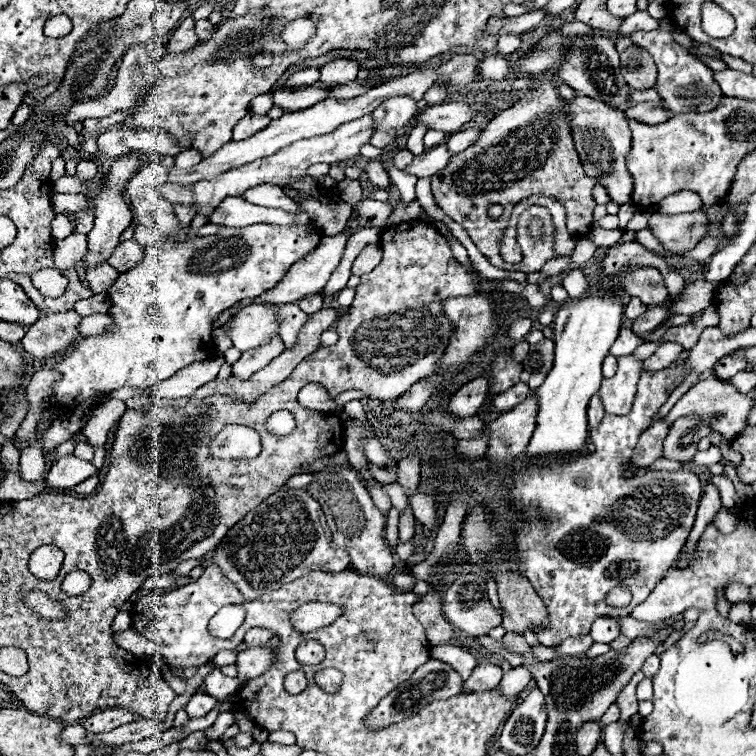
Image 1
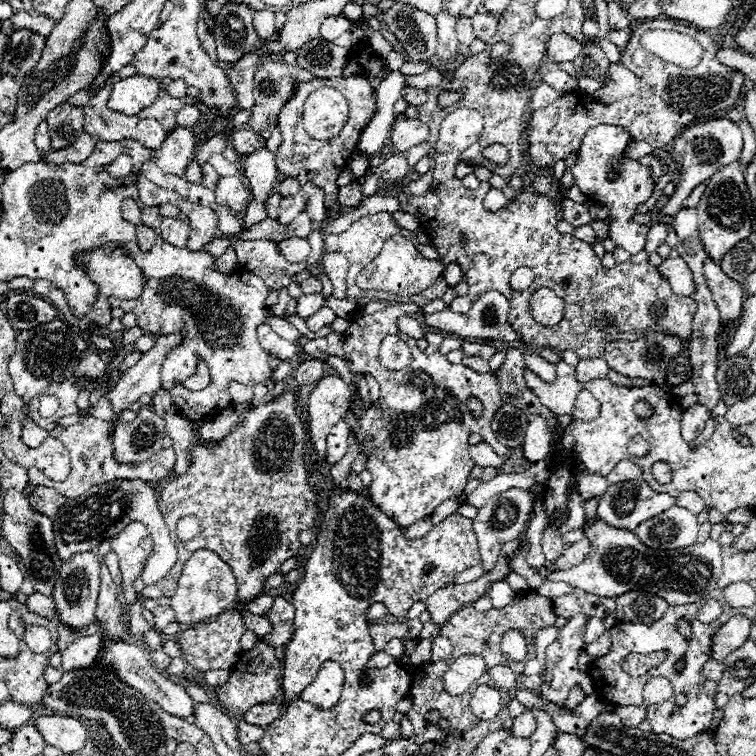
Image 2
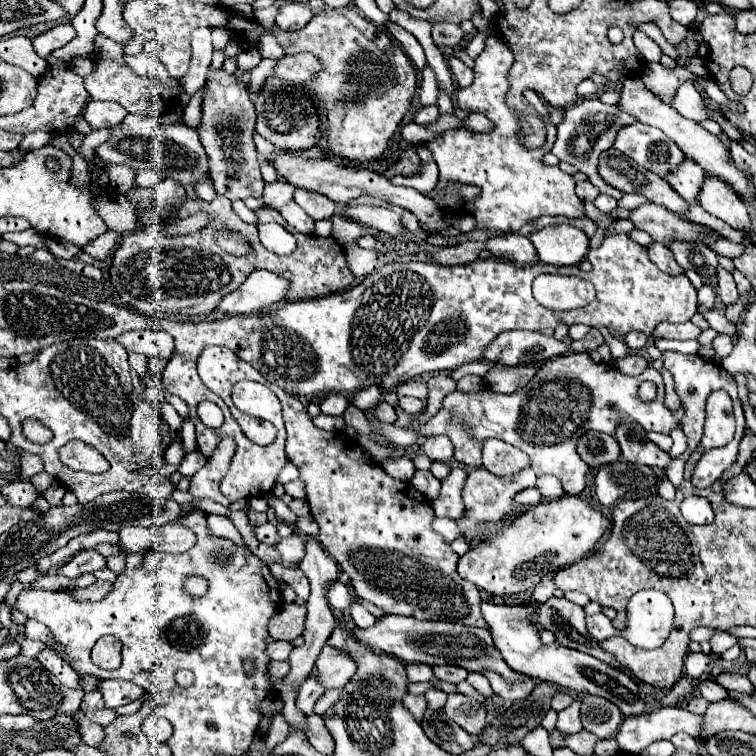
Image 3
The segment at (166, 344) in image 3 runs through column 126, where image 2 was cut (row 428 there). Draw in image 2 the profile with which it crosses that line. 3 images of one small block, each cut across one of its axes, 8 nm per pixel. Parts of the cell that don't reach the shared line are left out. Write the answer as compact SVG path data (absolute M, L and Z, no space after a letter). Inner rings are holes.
M346 416L340 418L340 422L332 428L330 436L328 436L328 450L326 450L326 456L328 456L328 464L336 464L348 450L348 444L350 444L350 426L346 422Z

